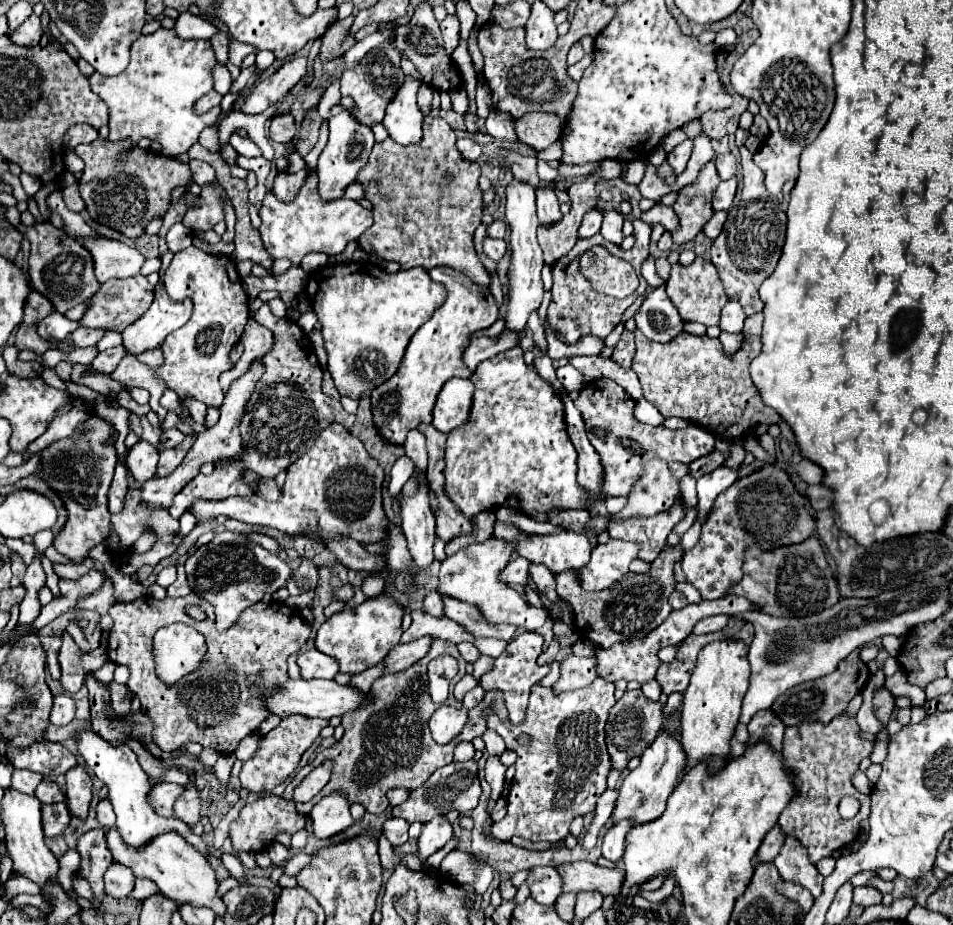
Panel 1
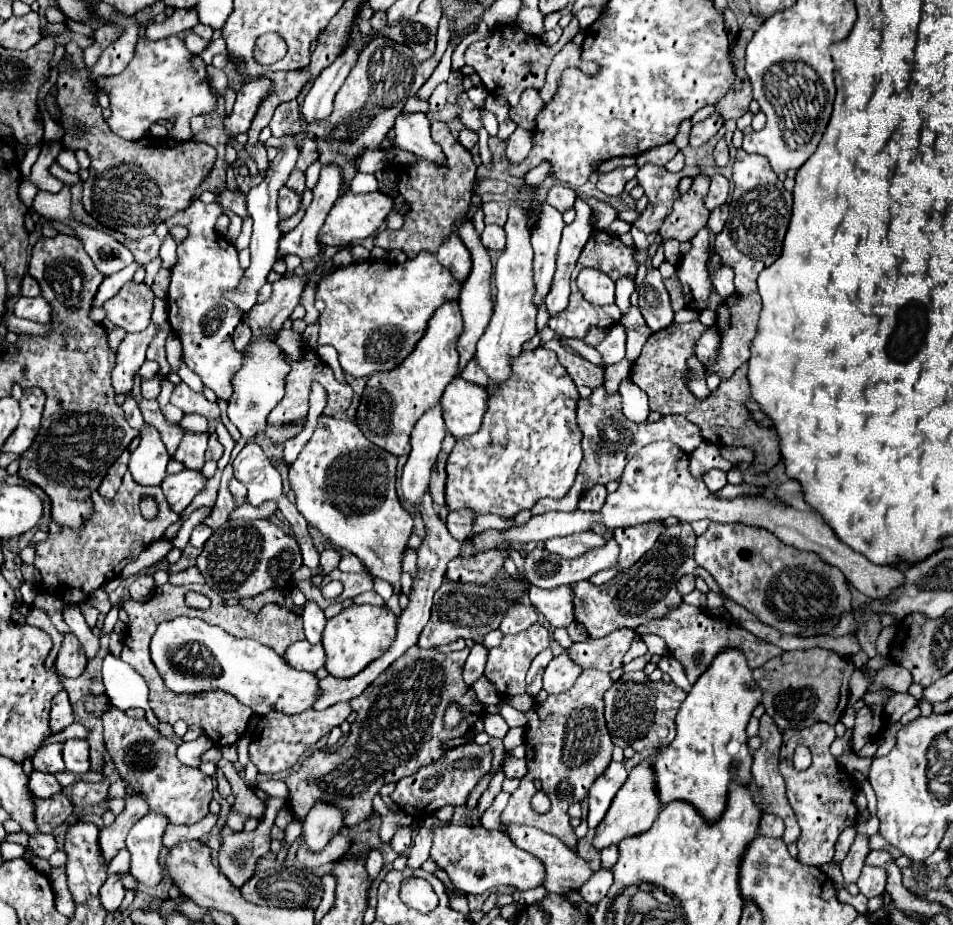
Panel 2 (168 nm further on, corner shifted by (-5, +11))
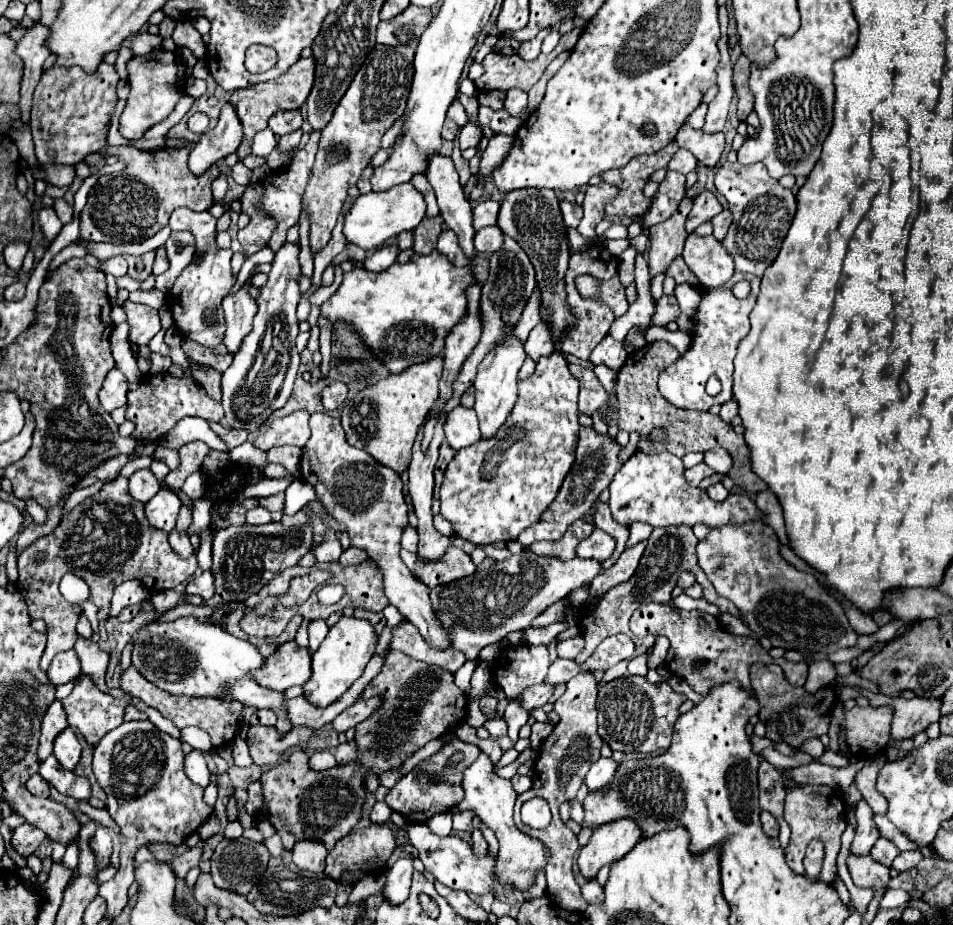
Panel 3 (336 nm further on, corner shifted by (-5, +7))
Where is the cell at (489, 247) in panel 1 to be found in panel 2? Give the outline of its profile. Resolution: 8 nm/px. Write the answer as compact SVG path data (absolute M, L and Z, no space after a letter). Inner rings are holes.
M486 226L482 232L482 244L488 250L504 250L506 238L504 238L504 228L500 226Z

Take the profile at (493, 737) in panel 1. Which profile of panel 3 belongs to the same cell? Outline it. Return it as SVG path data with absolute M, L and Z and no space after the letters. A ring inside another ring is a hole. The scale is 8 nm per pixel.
M486 720L484 728L490 732L492 738L502 738L506 736L506 722L504 720Z

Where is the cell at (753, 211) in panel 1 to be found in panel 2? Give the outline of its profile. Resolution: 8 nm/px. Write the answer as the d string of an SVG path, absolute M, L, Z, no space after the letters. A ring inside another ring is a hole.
M742 148L736 154L732 166L734 194L730 200L730 216L724 230L714 240L714 250L720 254L722 262L728 262L734 272L734 284L738 294L756 292L758 274L774 264L782 252L782 240L792 214L792 192L784 188L774 170L770 170L768 158L746 154Z

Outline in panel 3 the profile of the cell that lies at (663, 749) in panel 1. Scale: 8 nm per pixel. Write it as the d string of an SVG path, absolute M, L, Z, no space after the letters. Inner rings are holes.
M620 818L598 826L590 842L578 854L578 868L586 878L594 878L604 864L612 864L628 854L642 840L640 826L632 818Z

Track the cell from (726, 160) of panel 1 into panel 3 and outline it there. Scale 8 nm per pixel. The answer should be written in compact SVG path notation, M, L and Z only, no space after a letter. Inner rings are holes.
M684 124L678 134L676 142L680 148L690 150L702 164L714 168L724 152L724 134L704 134L702 130L694 130L688 124Z

